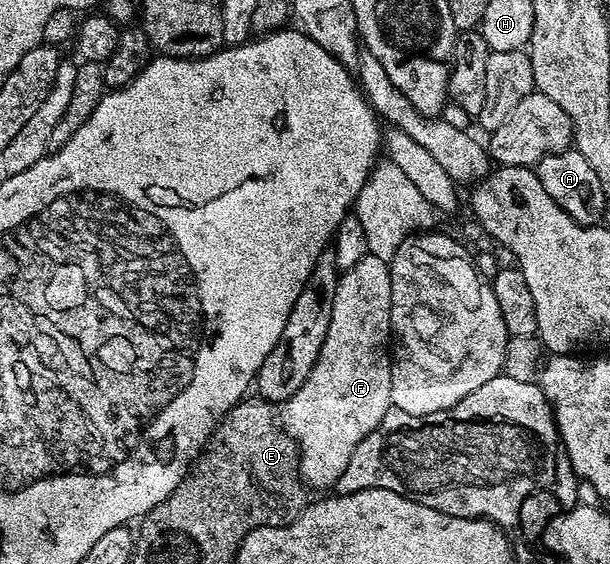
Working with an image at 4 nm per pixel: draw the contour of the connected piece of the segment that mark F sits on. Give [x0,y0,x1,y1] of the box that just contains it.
[279,254,391,488]

